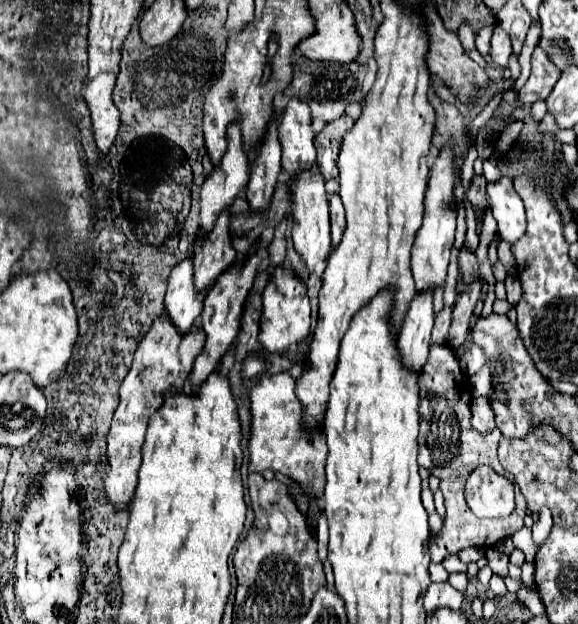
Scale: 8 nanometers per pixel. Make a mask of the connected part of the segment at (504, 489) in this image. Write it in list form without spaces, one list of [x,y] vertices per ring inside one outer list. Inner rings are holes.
[[[488,465],[472,469],[464,495],[468,507],[480,518],[506,518],[515,509],[513,483],[500,477]]]

